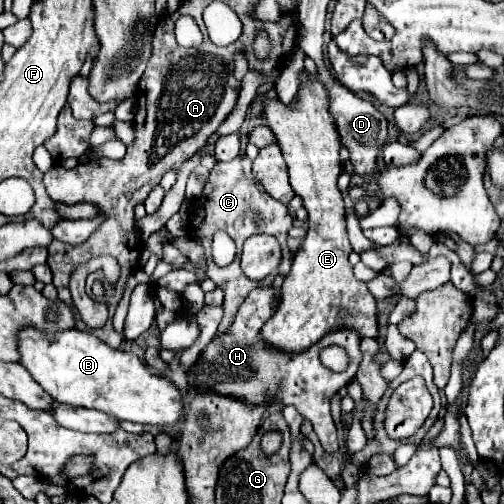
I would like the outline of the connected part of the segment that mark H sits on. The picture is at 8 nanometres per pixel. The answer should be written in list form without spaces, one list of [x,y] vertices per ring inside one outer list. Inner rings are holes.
[[[272,286],[268,288],[256,288],[252,290],[246,300],[240,304],[236,318],[232,326],[218,334],[198,356],[190,372],[194,378],[196,390],[214,390],[216,394],[222,392],[222,396],[232,396],[242,402],[248,402],[248,406],[262,406],[266,402],[270,404],[282,404],[282,406],[294,406],[298,414],[312,422],[314,432],[320,438],[320,444],[326,452],[334,454],[338,450],[338,438],[336,438],[336,426],[330,416],[330,398],[344,388],[358,372],[358,366],[362,362],[362,352],[358,350],[358,342],[362,336],[356,330],[336,330],[320,338],[314,346],[310,346],[304,352],[292,352],[286,354],[284,350],[278,350],[270,346],[266,340],[262,340],[260,332],[266,320],[278,310],[276,290]],[[326,346],[342,346],[350,356],[350,366],[344,372],[332,372],[320,364],[320,350]]]

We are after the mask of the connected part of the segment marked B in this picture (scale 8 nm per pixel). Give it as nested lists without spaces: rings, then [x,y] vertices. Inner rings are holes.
[[[24,328],[20,332],[18,344],[20,344],[20,364],[26,366],[28,372],[32,374],[32,378],[60,404],[94,408],[94,410],[102,410],[118,420],[160,426],[164,430],[168,430],[170,426],[178,424],[178,420],[184,418],[184,400],[182,400],[182,392],[176,384],[172,384],[160,372],[146,366],[136,354],[114,350],[114,348],[106,346],[94,334],[80,332],[80,330],[44,334],[36,328]]]

